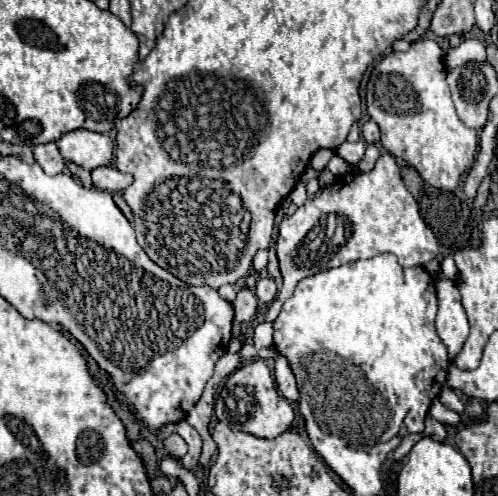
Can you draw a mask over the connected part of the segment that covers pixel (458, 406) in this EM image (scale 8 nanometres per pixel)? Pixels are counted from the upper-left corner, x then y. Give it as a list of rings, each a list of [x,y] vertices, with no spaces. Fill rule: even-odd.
[[[444,388],[444,390],[440,392],[440,402],[442,402],[448,410],[454,410],[454,412],[458,412],[458,414],[464,412],[464,404],[462,404],[462,400],[460,400],[450,388]]]

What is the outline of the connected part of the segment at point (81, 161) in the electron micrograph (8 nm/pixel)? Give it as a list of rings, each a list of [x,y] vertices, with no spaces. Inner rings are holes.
[[[74,130],[74,132],[64,134],[56,144],[58,144],[60,154],[66,160],[86,170],[108,166],[112,162],[114,142],[108,134],[90,132],[90,130]]]

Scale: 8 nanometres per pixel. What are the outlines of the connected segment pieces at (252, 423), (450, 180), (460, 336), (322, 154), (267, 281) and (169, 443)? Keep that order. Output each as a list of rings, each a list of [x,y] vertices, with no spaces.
[[[254,358],[250,362],[240,364],[226,380],[218,400],[216,400],[216,416],[230,430],[240,430],[258,438],[276,438],[284,430],[290,428],[294,420],[292,406],[286,398],[282,398],[272,380],[272,372],[262,358]]]
[[[420,38],[412,42],[406,52],[390,52],[384,56],[372,70],[366,88],[366,108],[368,116],[380,126],[382,146],[394,154],[396,158],[406,160],[410,166],[418,170],[418,174],[430,186],[442,190],[454,190],[460,184],[460,178],[474,164],[474,156],[478,152],[478,134],[472,128],[466,128],[456,116],[454,104],[450,100],[450,90],[446,84],[446,68],[444,68],[444,52],[438,42],[430,38]]]
[[[440,278],[436,282],[438,292],[438,316],[436,316],[436,334],[448,350],[448,360],[460,354],[468,338],[468,320],[460,302],[460,292],[456,290],[454,280]]]
[[[318,150],[318,152],[310,158],[310,166],[320,172],[320,170],[326,168],[326,164],[328,164],[328,160],[330,160],[332,156],[334,156],[332,150]]]
[[[266,276],[266,278],[260,278],[256,282],[256,296],[260,302],[272,302],[278,294],[278,286],[276,286],[276,280]]]
[[[174,432],[174,434],[170,434],[162,444],[164,444],[166,454],[174,456],[176,460],[180,460],[180,458],[186,454],[186,442],[184,442],[176,432]]]

